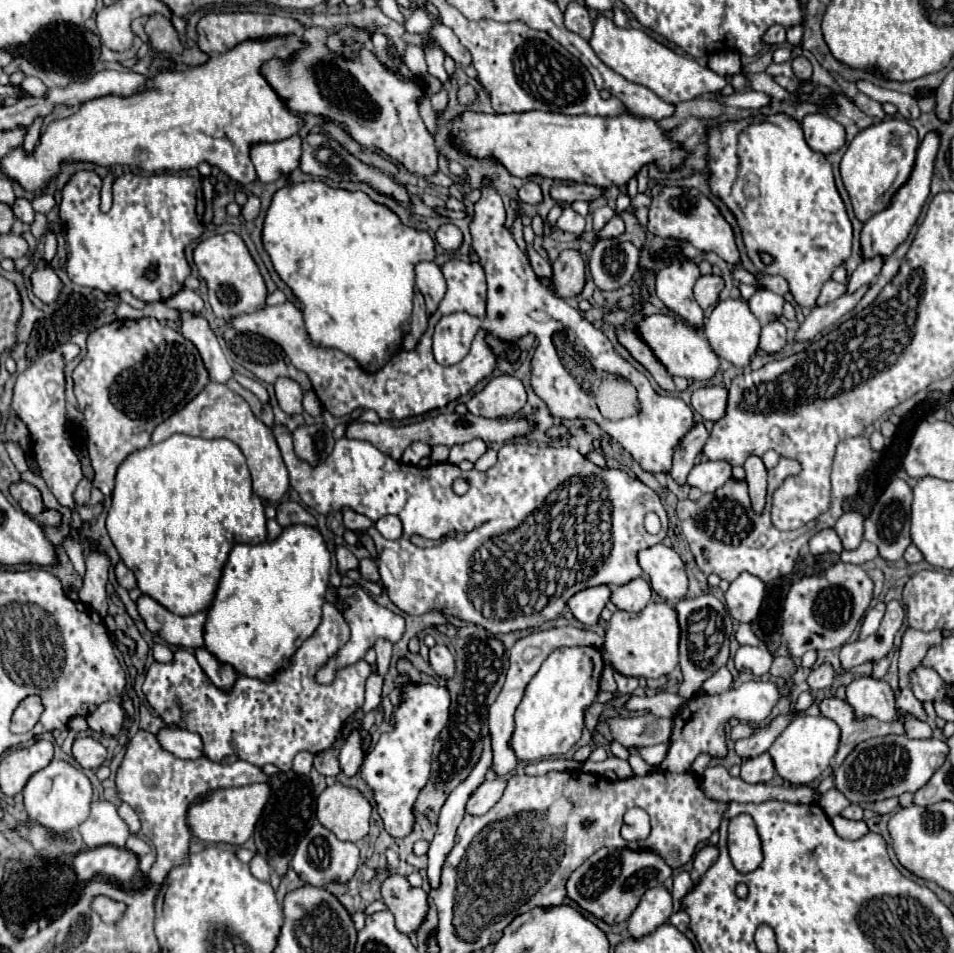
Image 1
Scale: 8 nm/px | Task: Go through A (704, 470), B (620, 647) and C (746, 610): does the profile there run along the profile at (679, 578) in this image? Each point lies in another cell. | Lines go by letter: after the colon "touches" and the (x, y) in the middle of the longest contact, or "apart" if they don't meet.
A: apart
B: touches (664, 600)
C: apart

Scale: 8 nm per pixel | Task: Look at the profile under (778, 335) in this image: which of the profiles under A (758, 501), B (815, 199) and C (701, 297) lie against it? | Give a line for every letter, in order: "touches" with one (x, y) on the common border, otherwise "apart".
A: apart
B: apart
C: apart

